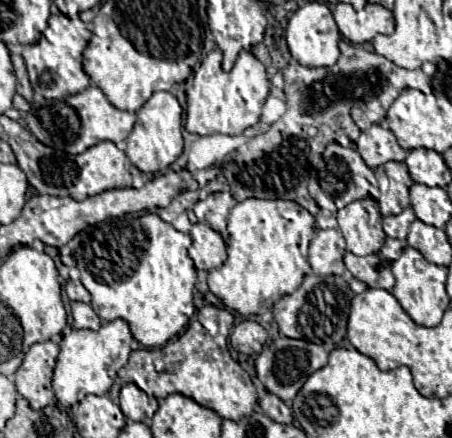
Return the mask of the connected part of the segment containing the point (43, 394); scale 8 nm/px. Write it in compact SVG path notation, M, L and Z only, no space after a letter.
M54 342L30 346L24 362L16 370L16 388L28 400L32 410L40 410L54 398L52 370L60 348Z

